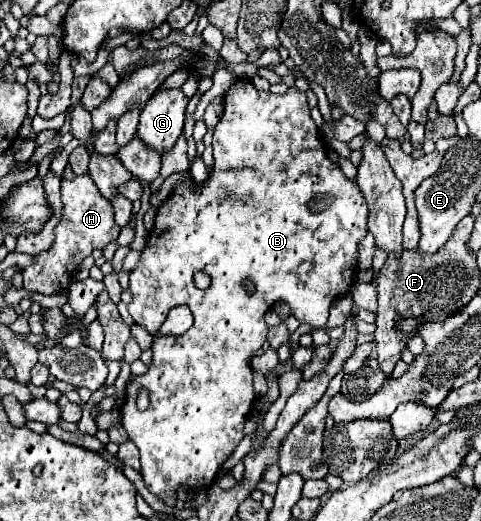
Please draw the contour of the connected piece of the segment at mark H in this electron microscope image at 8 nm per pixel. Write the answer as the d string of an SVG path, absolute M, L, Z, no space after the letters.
M89 173L73 175L73 179L61 179L61 201L63 215L55 227L55 241L47 251L33 255L33 265L23 269L23 287L27 291L37 291L43 295L53 295L69 287L71 275L81 265L81 261L93 253L93 249L103 249L109 241L119 237L121 227L113 219L111 203L97 191Z

